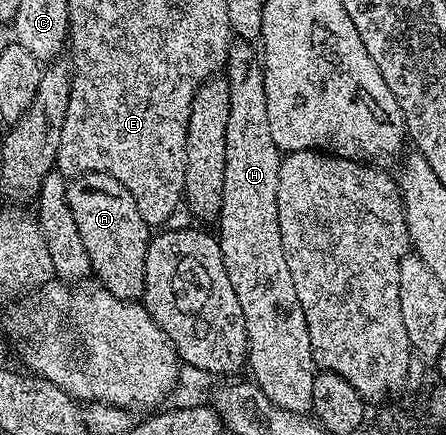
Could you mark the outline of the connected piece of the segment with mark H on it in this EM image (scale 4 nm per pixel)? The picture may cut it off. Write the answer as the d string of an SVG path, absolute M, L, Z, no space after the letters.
M232 43L228 47L228 59L226 62L226 80L230 87L230 119L226 123L226 179L222 183L222 207L218 218L220 233L218 240L222 259L226 267L226 275L230 275L230 287L234 287L234 295L238 295L238 304L242 307L242 315L246 323L248 332L248 360L247 368L252 368L250 374L251 380L278 407L282 407L291 413L300 413L308 415L312 413L312 404L314 403L314 379L318 372L316 360L312 357L312 348L310 347L310 331L306 327L306 315L302 315L302 307L298 303L298 291L294 291L294 278L290 275L290 267L286 263L284 254L284 244L282 235L278 227L278 175L280 174L280 163L282 160L282 151L274 143L273 137L270 136L270 119L266 115L266 91L264 90L264 71L259 60L252 58L249 46L244 43Z

